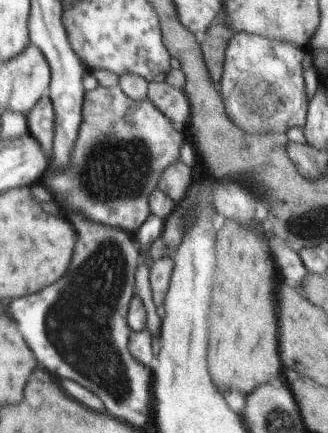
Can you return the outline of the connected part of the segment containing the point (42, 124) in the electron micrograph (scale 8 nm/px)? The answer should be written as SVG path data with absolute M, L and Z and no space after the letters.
M50 95L42 97L42 100L28 113L28 128L43 144L47 155L54 162L57 137L57 110Z

